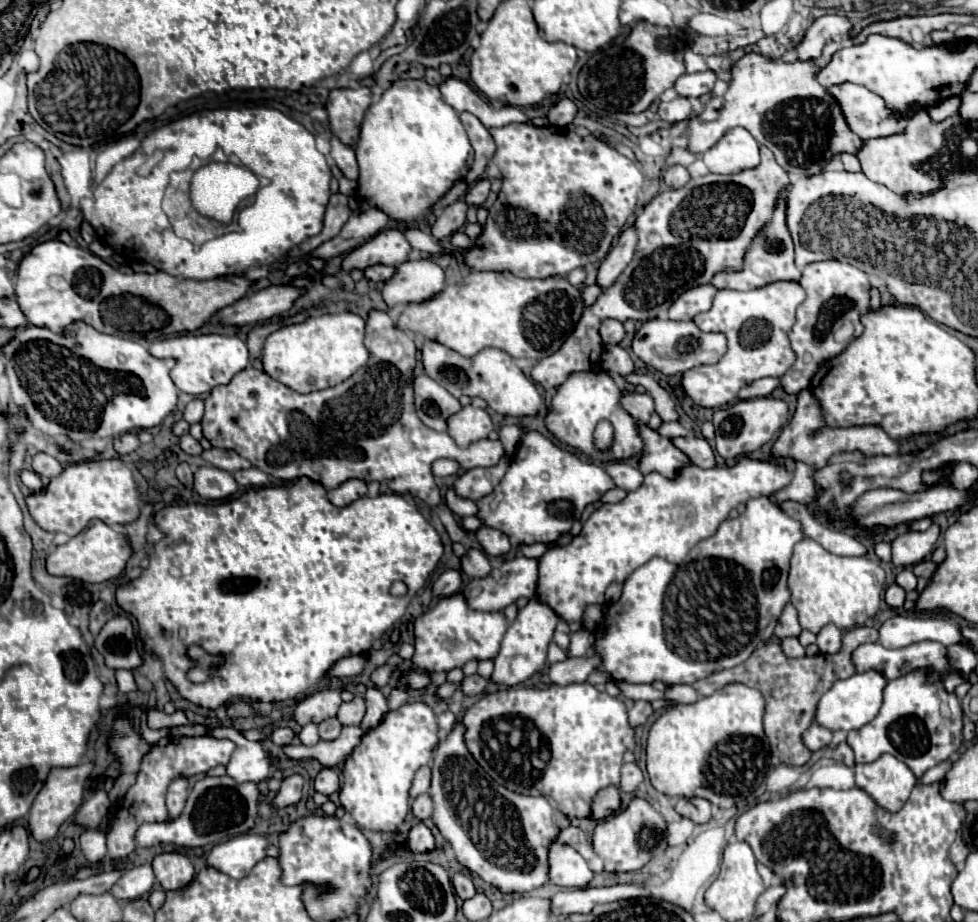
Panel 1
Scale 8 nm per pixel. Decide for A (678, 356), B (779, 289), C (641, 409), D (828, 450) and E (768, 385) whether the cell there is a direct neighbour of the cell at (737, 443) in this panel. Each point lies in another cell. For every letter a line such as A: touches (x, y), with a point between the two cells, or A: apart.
A: apart
B: touches (727, 405)
C: apart
D: touches (780, 431)
E: touches (753, 397)

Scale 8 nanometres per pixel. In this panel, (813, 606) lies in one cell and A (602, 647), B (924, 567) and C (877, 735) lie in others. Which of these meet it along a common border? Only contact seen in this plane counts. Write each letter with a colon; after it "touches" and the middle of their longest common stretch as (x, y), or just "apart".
A: touches (788, 569)
B: apart
C: apart

